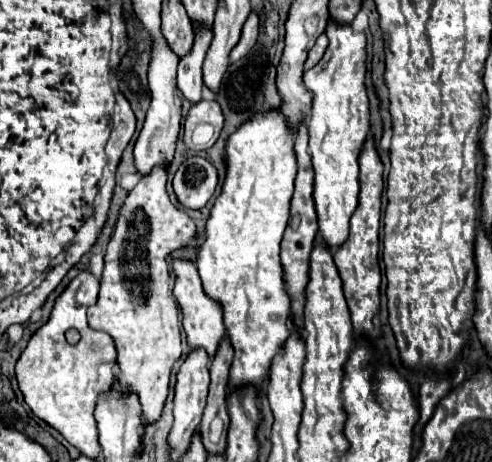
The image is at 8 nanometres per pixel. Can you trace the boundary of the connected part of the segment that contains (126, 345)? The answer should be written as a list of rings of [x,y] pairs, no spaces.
[[[155,167],[127,195],[107,245],[99,301],[87,311],[89,325],[107,331],[117,345],[117,389],[139,397],[143,429],[159,421],[171,369],[181,357],[179,305],[169,287],[169,255],[197,239],[193,219],[169,201],[165,181],[165,167]]]

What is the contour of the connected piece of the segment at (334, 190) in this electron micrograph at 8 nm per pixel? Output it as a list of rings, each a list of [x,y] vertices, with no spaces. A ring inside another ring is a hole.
[[[327,23],[329,49],[303,81],[315,93],[309,127],[309,155],[313,159],[313,201],[319,219],[319,239],[329,247],[341,247],[349,237],[349,219],[359,197],[359,153],[369,135],[369,99],[365,91],[365,33],[355,33],[349,25]]]

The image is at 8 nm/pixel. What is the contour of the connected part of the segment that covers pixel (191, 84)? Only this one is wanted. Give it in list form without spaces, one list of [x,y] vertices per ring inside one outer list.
[[[195,27],[195,45],[189,51],[189,55],[185,55],[179,61],[179,71],[177,71],[177,85],[183,93],[183,97],[187,101],[191,101],[193,105],[199,103],[203,99],[201,91],[203,91],[203,77],[201,77],[201,65],[205,59],[205,53],[209,49],[213,33],[205,27]]]

